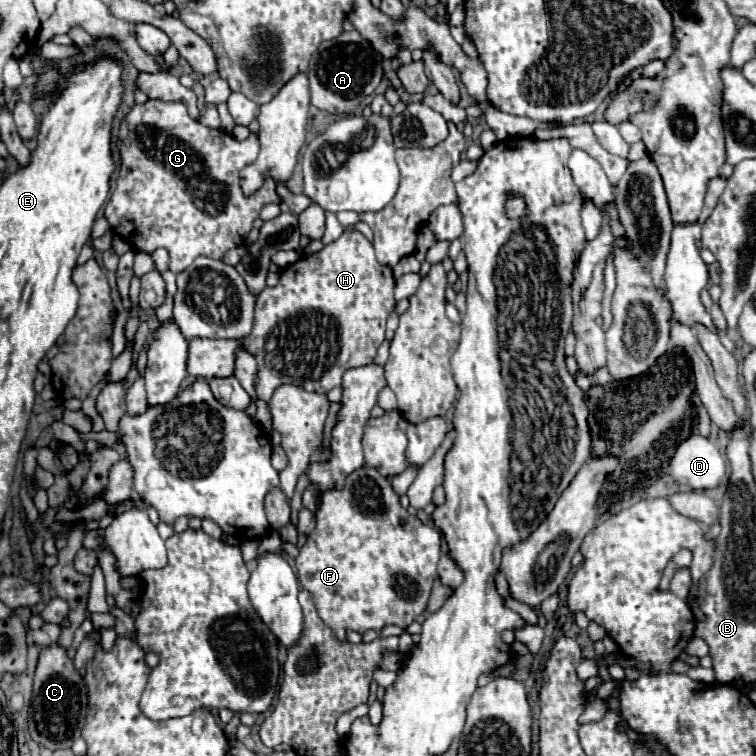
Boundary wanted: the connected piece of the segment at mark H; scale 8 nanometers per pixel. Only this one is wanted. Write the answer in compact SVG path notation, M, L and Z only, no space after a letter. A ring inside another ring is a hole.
M357 230L343 232L323 250L287 266L279 276L279 284L265 288L255 304L255 332L249 336L249 352L259 364L257 398L269 404L273 392L283 384L327 394L335 386L341 386L341 378L347 370L371 364L377 348L385 340L385 320L395 308L393 286L395 278L391 268L377 262L373 244Z

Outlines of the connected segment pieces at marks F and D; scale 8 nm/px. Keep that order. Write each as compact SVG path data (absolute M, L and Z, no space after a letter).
M361 466L345 478L341 490L325 490L315 512L317 526L307 536L295 566L299 584L311 592L321 620L333 628L339 640L345 640L345 630L359 634L367 630L381 630L389 624L407 628L417 614L425 612L429 592L435 580L435 568L441 556L441 534L425 526L417 516L411 516L393 492L391 482L375 468Z
M691 434L671 458L671 476L693 490L713 490L721 484L727 464L719 448L699 434Z

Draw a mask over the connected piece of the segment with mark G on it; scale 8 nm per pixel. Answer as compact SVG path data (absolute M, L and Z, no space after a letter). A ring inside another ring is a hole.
M149 100L147 104L137 104L129 114L127 118L121 122L121 128L119 128L119 150L121 150L121 170L119 170L119 180L117 180L117 188L105 208L105 218L109 220L113 232L117 232L121 238L125 238L133 248L141 250L141 252L153 252L155 248L167 248L169 254L171 254L171 272L179 274L183 272L197 256L211 256L215 260L223 260L223 256L227 254L227 250L231 248L237 248L241 244L245 244L245 238L255 222L255 218L259 218L259 212L265 204L269 202L275 202L275 200L281 200L277 194L275 194L275 180L273 178L265 178L263 186L253 192L251 196L245 196L243 190L241 190L241 184L239 184L239 170L243 170L247 164L253 164L257 160L257 154L259 154L259 140L255 134L251 134L247 140L239 142L235 140L231 134L223 132L223 130L213 130L205 124L201 124L199 120L193 120L189 114L187 114L187 106L181 104L181 102L163 102L163 100Z

